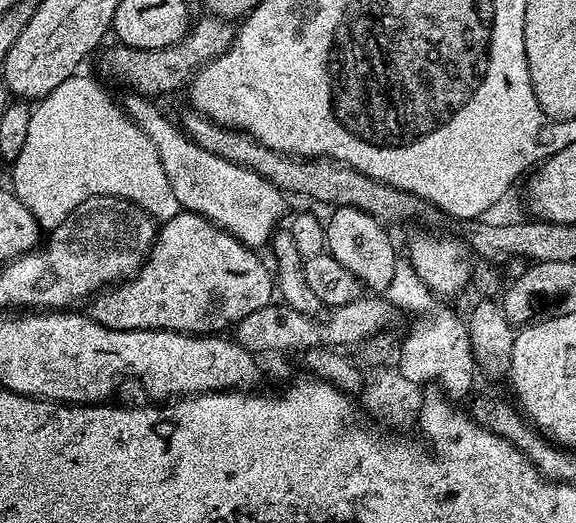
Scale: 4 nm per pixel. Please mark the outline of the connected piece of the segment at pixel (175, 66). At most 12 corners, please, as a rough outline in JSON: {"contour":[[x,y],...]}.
{"contour":[[215,18],[157,50],[116,43],[99,68],[132,93],[160,98],[231,44]]}

